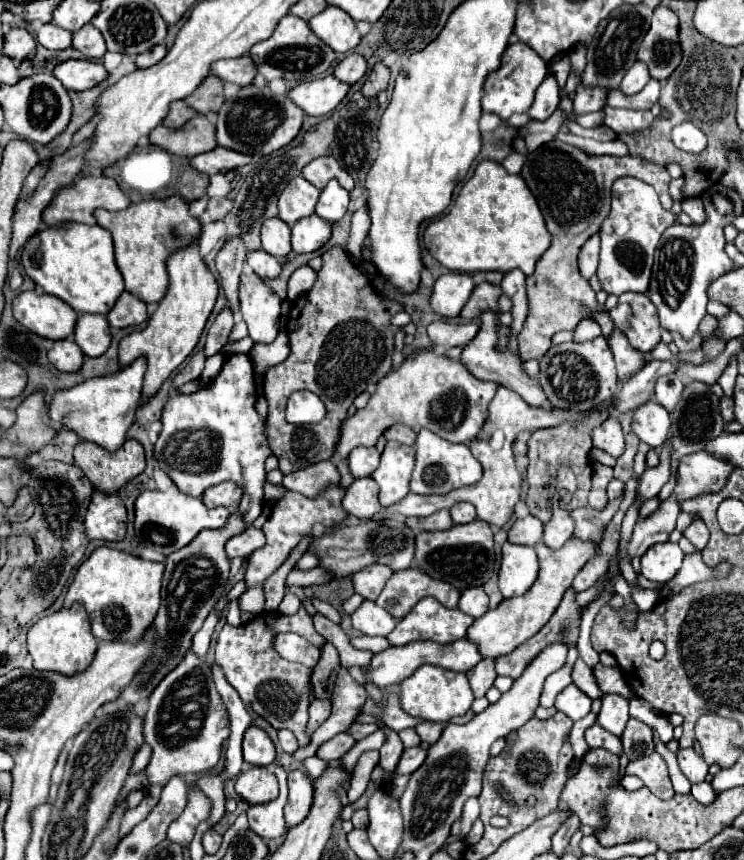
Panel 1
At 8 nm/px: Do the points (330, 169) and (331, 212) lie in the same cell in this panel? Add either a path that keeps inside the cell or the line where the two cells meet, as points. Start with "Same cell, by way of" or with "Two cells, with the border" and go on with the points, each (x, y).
Two cells, with the border (321, 190), (324, 189), (324, 187), (326, 187), (326, 185), (332, 179), (337, 179), (338, 183), (351, 194)

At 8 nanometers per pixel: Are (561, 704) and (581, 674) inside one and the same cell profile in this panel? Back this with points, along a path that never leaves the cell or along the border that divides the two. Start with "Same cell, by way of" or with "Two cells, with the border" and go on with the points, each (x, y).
Two cells, with the border (572, 684), (576, 685), (578, 689), (581, 689), (584, 693), (586, 693), (586, 695), (588, 695), (588, 697), (591, 697), (593, 700)

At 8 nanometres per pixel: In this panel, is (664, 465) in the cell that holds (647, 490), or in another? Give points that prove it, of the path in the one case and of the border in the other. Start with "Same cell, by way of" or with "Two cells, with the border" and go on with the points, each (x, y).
Same cell, by way of (649, 491)

